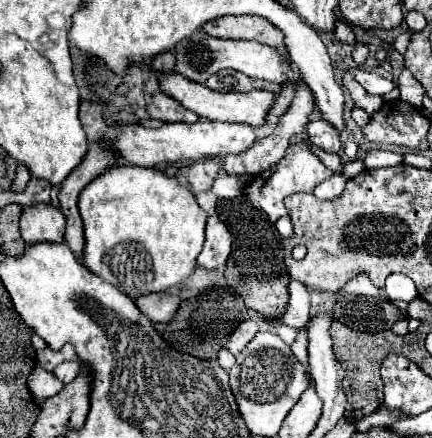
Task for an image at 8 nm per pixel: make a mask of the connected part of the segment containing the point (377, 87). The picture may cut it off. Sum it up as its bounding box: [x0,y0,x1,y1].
[350,70,396,96]

